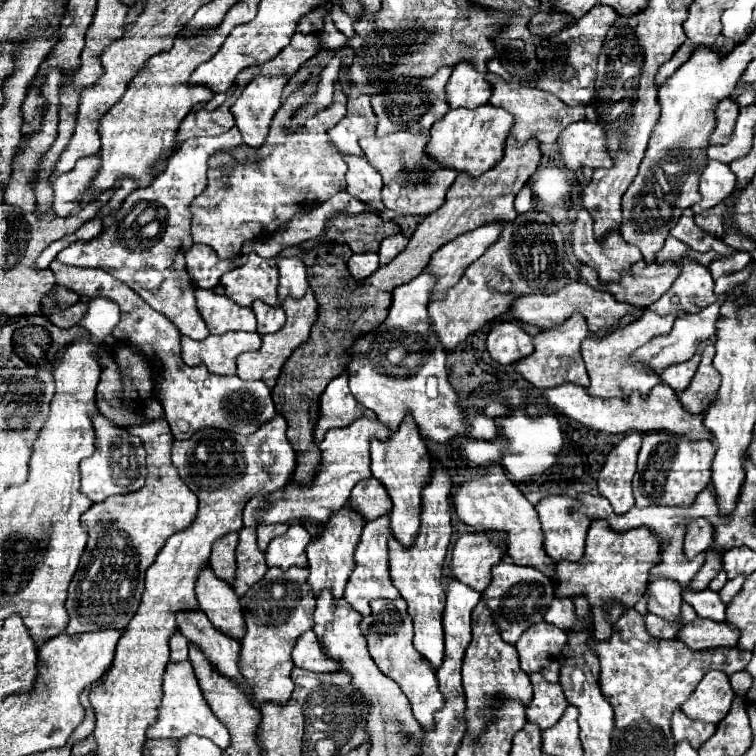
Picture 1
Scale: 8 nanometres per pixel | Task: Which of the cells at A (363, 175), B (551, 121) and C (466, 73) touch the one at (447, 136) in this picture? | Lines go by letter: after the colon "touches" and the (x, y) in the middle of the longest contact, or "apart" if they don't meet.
A: apart
B: touches (506, 111)
C: touches (469, 108)

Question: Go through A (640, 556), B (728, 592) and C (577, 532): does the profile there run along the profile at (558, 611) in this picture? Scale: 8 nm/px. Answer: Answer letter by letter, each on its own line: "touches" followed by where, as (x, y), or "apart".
A: touches (564, 597)
B: apart
C: apart

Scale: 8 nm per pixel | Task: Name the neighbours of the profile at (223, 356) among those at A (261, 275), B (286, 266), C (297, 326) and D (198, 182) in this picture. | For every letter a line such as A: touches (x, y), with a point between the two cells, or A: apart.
A: apart
B: apart
C: touches (246, 351)
D: touches (195, 339)

